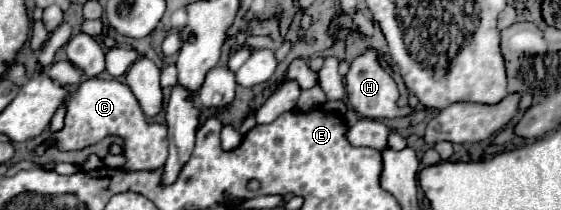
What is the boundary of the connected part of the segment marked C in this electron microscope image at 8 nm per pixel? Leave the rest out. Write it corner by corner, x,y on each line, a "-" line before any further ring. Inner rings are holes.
89,78
79,84
77,92
71,96
65,116
65,128
55,134
55,138
47,138
35,148
35,154
41,156
47,148
57,144
61,150
77,150
89,144
103,140
105,136
119,136
125,142
125,158
123,170
129,172
137,170
159,170
167,160
167,126
163,124
149,124
145,114
129,90
127,84
119,84
119,80
103,80
103,78

